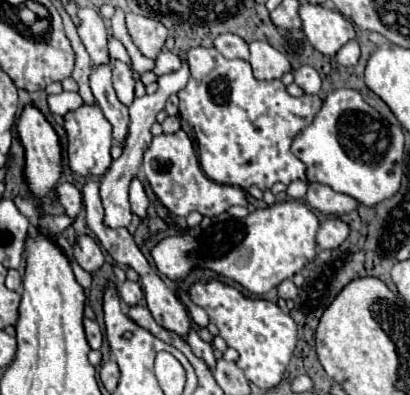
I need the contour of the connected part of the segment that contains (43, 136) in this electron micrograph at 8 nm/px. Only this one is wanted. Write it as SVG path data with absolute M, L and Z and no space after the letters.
M27 105L23 109L23 113L19 117L19 123L17 123L17 131L19 131L21 143L25 147L25 179L27 179L27 185L31 189L33 197L43 197L43 195L53 191L53 187L57 185L57 181L61 177L61 145L59 145L59 137L53 131L53 127L47 123L43 113L33 105Z

